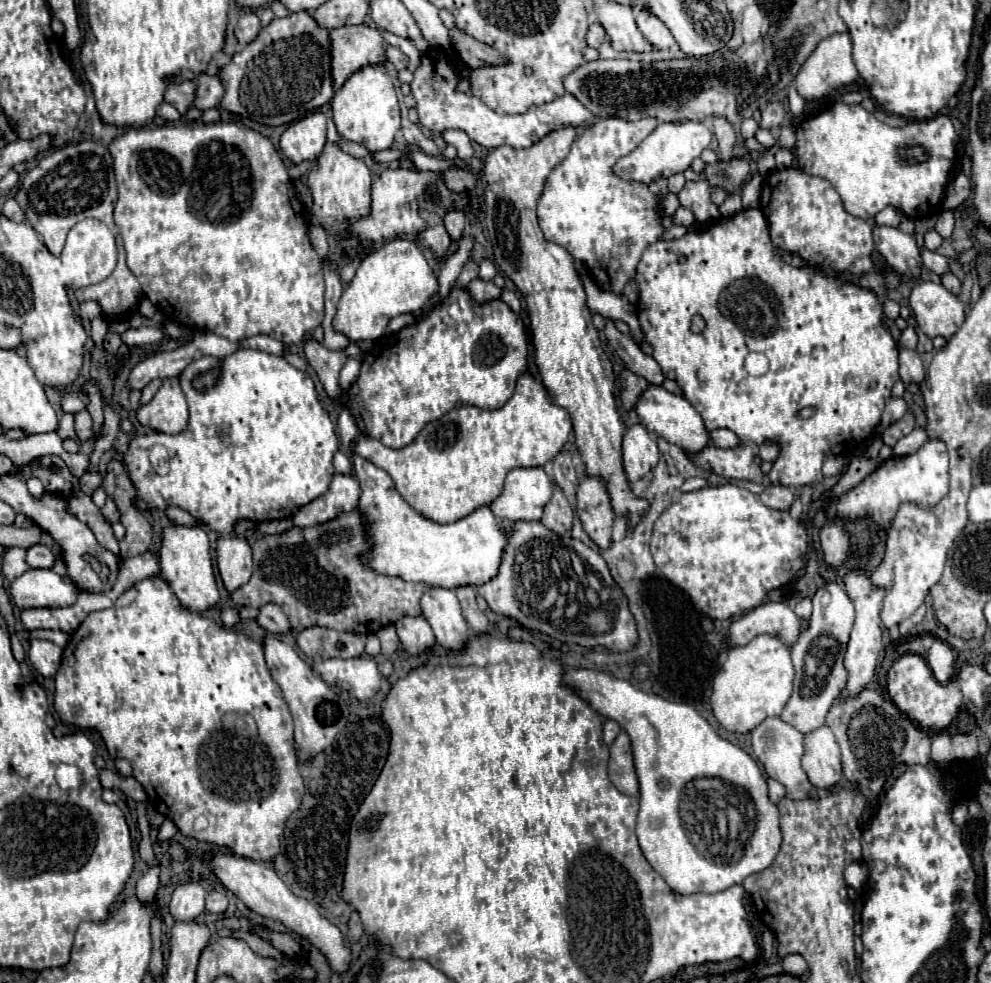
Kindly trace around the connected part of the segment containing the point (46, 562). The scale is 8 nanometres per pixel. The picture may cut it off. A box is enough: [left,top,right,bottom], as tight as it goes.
[26,543,54,569]

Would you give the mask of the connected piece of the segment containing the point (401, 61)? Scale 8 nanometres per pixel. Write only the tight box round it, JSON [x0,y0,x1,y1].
[386,45,408,69]

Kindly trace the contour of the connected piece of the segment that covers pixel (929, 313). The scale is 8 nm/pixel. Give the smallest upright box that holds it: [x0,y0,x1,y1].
[910,281,966,339]

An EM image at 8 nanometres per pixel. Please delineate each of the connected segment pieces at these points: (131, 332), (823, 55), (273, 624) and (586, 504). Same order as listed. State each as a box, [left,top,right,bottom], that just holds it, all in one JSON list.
[[122,327,166,347],[794,33,858,101],[258,603,290,633],[576,477,614,549]]

